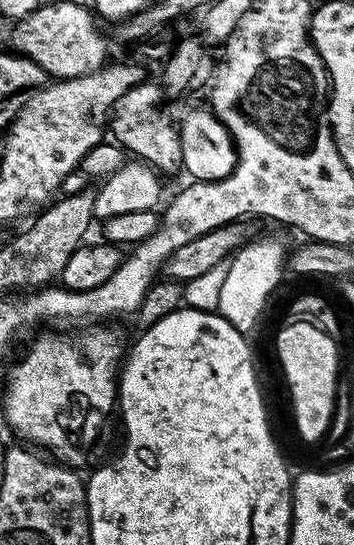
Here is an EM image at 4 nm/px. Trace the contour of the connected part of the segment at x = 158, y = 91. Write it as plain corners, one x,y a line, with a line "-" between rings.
149,84
137,85
117,107
111,121
111,133
117,136
113,136
116,144
124,147
130,154
145,158
153,169
173,173
184,166
181,131
178,122
173,122
173,117
165,106
166,90
160,84

